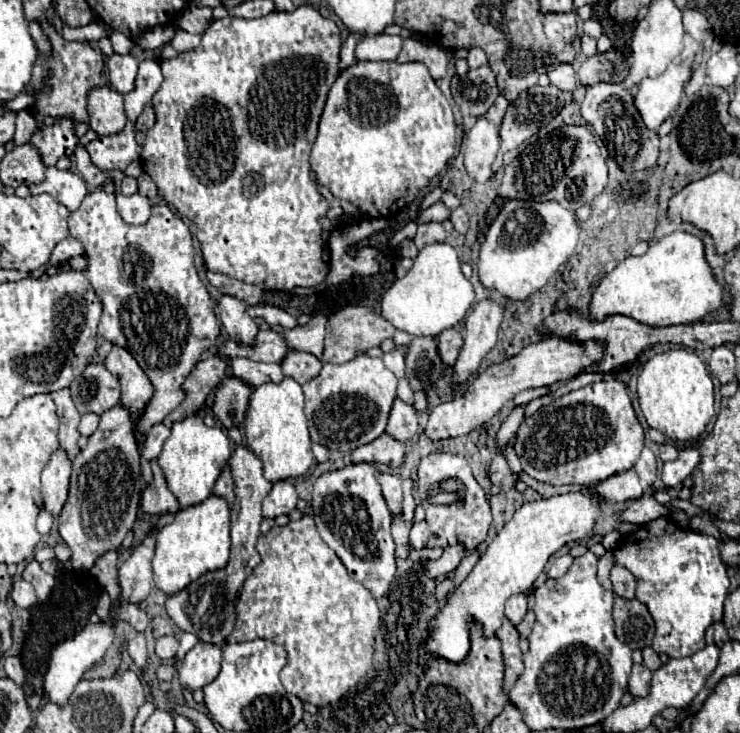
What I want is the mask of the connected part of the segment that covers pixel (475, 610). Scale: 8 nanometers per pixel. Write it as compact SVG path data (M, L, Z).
M590 489L590 493L572 491L550 499L524 503L496 535L496 539L488 545L486 553L478 559L466 581L452 595L448 595L446 605L432 619L430 637L422 647L424 655L420 661L426 663L428 655L444 657L454 663L462 661L470 649L468 623L472 619L478 619L484 625L484 635L492 637L502 625L506 599L516 593L526 593L536 577L542 573L550 555L554 555L566 543L580 541L590 535L602 513L600 501L602 497L594 489Z

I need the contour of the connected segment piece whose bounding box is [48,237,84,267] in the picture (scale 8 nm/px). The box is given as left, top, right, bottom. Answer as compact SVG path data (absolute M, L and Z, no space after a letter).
M66 237L64 241L60 241L60 243L54 247L54 251L52 251L52 255L50 255L50 261L48 261L48 265L52 265L52 267L58 267L60 263L68 261L70 257L74 257L74 255L82 255L82 253L84 253L82 245L80 245L76 239L72 239L72 237Z

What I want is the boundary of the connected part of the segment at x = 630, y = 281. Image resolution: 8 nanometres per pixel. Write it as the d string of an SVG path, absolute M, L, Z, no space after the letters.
M674 231L656 241L644 255L630 255L610 271L592 295L590 313L594 319L618 313L650 327L684 325L716 313L722 307L722 295L724 287L714 279L714 271L704 257L702 239L686 231Z

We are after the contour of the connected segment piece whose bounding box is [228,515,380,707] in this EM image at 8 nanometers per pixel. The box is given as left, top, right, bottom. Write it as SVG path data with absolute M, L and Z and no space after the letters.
M304 515L300 521L290 521L284 527L274 527L268 535L258 539L256 549L262 563L244 581L244 589L236 605L238 617L234 637L230 635L228 641L270 639L284 645L290 661L280 673L280 681L286 691L318 707L340 702L372 665L374 637L380 631L380 609L376 599L362 583L348 577L342 561L318 535L312 515Z

